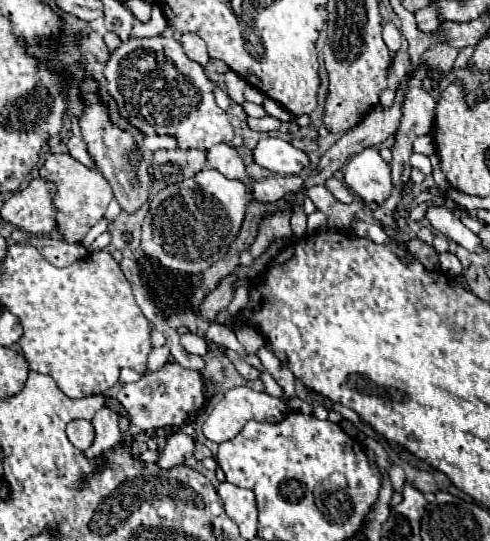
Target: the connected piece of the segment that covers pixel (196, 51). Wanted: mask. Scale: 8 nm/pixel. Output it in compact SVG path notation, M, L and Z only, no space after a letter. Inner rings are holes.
M194 33L182 35L182 47L184 47L186 55L188 55L192 61L200 63L202 67L208 65L208 61L210 61L208 49L206 49L206 43L204 43L198 35L194 35Z

